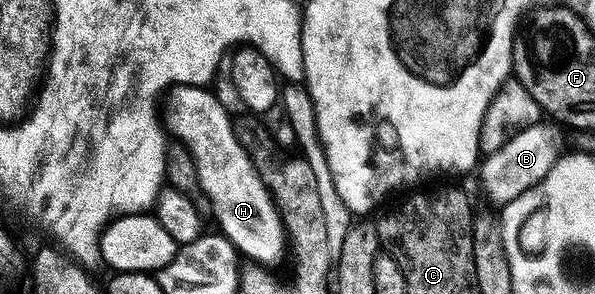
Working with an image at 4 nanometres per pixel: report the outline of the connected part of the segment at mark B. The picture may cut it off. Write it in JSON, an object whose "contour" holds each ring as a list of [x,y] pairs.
{"contour":[[[540,123],[525,127],[525,131],[515,135],[505,147],[501,147],[501,151],[488,153],[482,158],[477,174],[479,173],[486,191],[493,200],[499,201],[498,203],[506,203],[517,199],[517,195],[541,183],[541,179],[545,179],[545,175],[549,175],[551,168],[559,162],[561,156],[559,132],[561,129],[558,124],[547,124],[551,125]]]}

